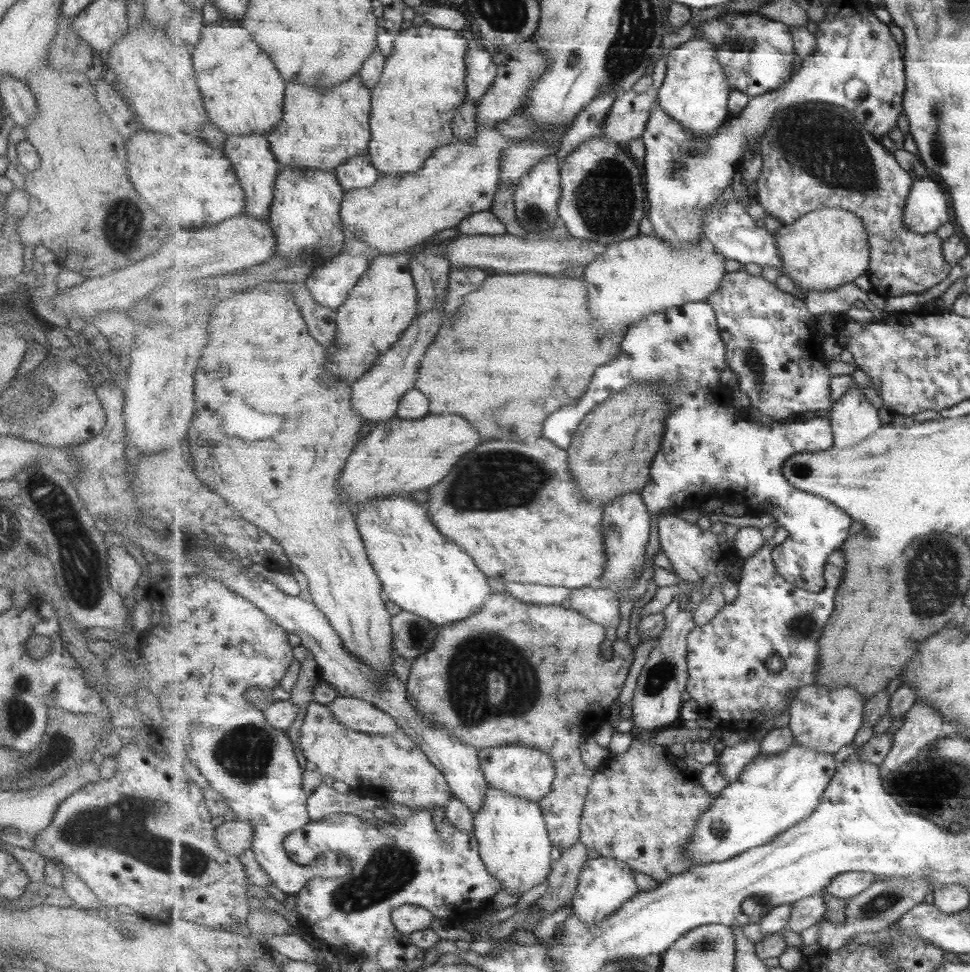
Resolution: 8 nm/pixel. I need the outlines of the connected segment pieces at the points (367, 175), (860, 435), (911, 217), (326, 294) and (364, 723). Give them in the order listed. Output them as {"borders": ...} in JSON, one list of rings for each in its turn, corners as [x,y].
{"borders":[[[[354,156],[338,166],[335,173],[345,192],[371,188],[381,177],[380,172],[370,163],[369,156]]],[[[853,381],[829,413],[834,428],[834,446],[837,448],[865,440],[883,424],[880,409],[877,410],[865,398],[861,392],[861,383]]],[[[928,176],[914,181],[904,216],[906,227],[919,234],[935,233],[949,218],[949,200],[943,185]]],[[[343,252],[313,269],[305,284],[319,304],[336,311],[347,302],[352,289],[370,265],[363,255]]],[[[339,696],[328,707],[334,717],[349,730],[386,735],[399,728],[390,714],[379,710],[368,700]]]]}

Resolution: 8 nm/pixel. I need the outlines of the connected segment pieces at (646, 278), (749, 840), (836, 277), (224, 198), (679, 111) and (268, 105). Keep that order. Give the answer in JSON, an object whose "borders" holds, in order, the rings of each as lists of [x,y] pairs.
{"borders":[[[[641,234],[629,240],[606,245],[600,250],[598,258],[588,264],[583,275],[589,284],[591,314],[595,314],[601,330],[615,332],[621,330],[621,326],[629,330],[631,324],[634,326],[635,322],[645,315],[681,306],[686,302],[705,301],[721,286],[723,277],[727,274],[726,259],[707,242],[690,248],[673,248],[655,234]]],[[[793,745],[781,754],[753,759],[737,782],[720,792],[709,810],[699,818],[686,856],[697,866],[725,862],[747,851],[773,843],[779,835],[807,820],[821,804],[825,789],[838,772],[834,754]]],[[[839,206],[821,208],[800,218],[795,224],[781,226],[774,234],[782,260],[782,274],[808,291],[831,292],[870,269],[870,238],[854,212]]],[[[139,130],[125,140],[127,152],[127,172],[133,188],[147,202],[151,210],[155,210],[161,218],[183,222],[185,228],[203,228],[217,225],[233,217],[244,214],[246,194],[237,178],[232,162],[224,151],[211,148],[203,138],[194,135],[163,135],[157,132]]],[[[691,38],[665,54],[667,71],[662,86],[656,91],[658,104],[671,118],[678,120],[691,134],[702,138],[715,136],[717,130],[730,118],[731,83],[726,77],[723,65],[720,63],[718,46],[707,40]]],[[[221,20],[215,26],[204,25],[202,36],[193,58],[210,119],[227,137],[273,133],[283,121],[287,86],[275,62],[239,22]]]]}

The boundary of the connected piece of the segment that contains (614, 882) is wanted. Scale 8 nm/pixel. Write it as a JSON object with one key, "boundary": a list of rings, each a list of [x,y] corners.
{"boundary":[[[608,857],[589,860],[580,877],[580,884],[573,899],[573,912],[577,913],[588,925],[596,925],[605,917],[619,910],[620,906],[631,901],[639,894],[639,886],[635,882],[633,869],[625,862]]]}

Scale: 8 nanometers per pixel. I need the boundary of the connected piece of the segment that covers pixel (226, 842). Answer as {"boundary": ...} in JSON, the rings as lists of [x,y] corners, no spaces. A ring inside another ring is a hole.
{"boundary":[[[235,820],[218,826],[215,839],[227,855],[238,857],[251,848],[254,834],[255,827],[251,823]]]}

